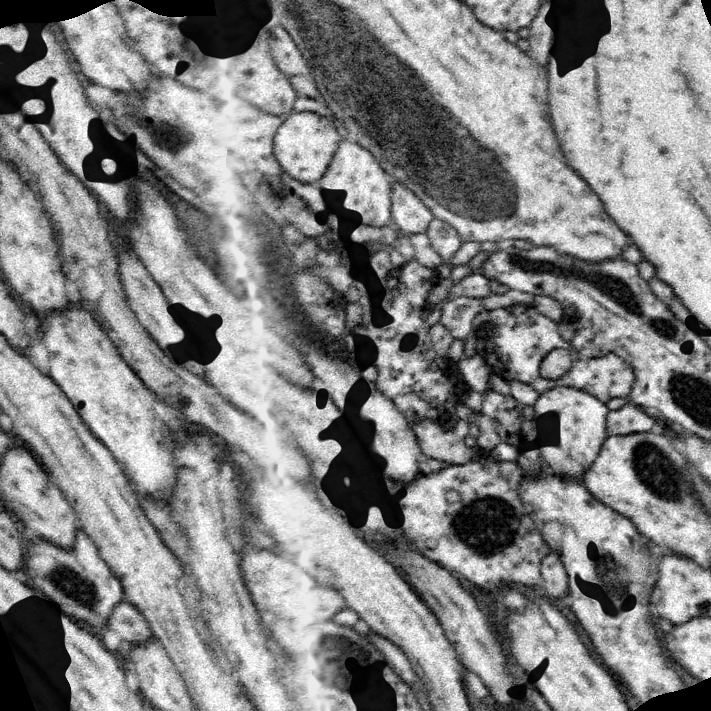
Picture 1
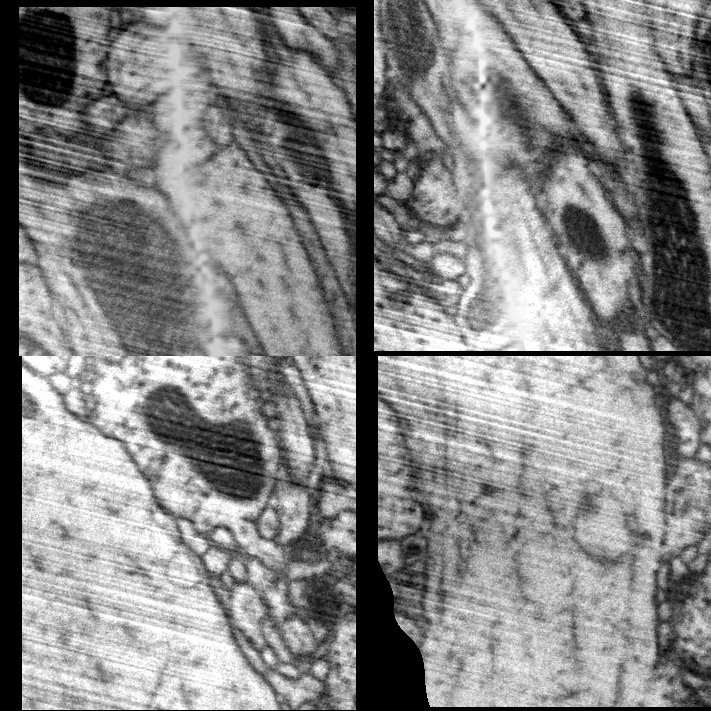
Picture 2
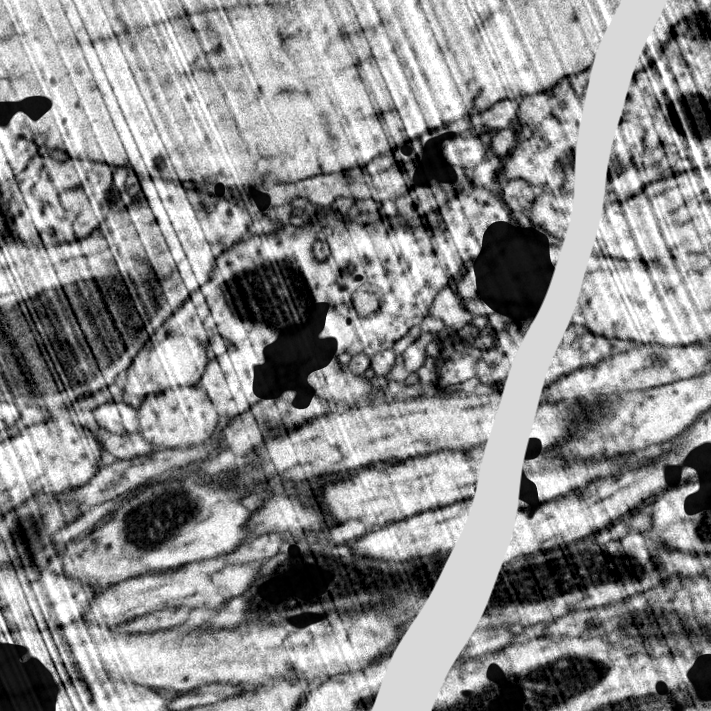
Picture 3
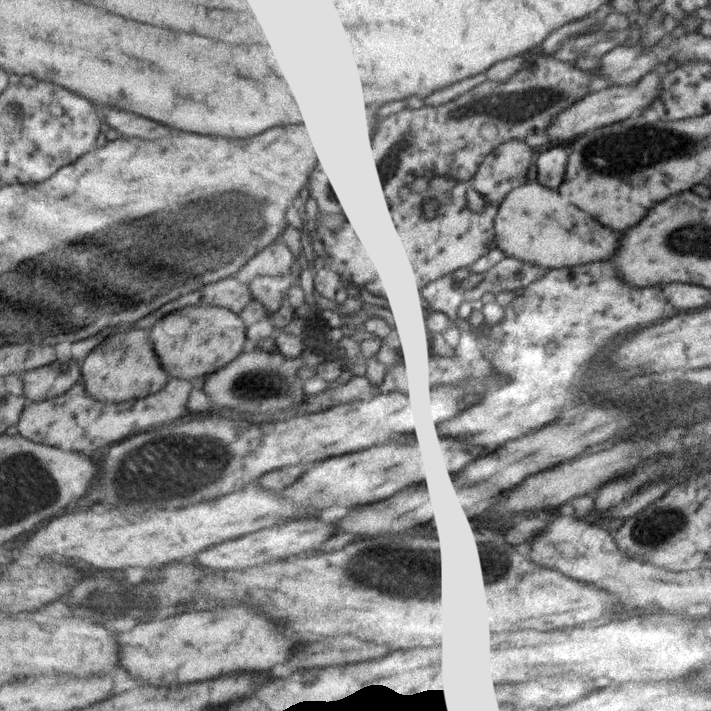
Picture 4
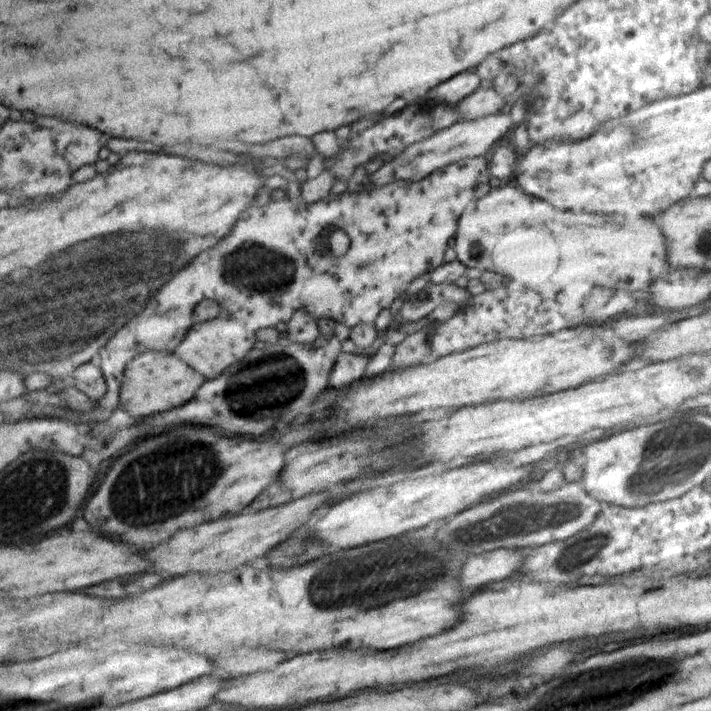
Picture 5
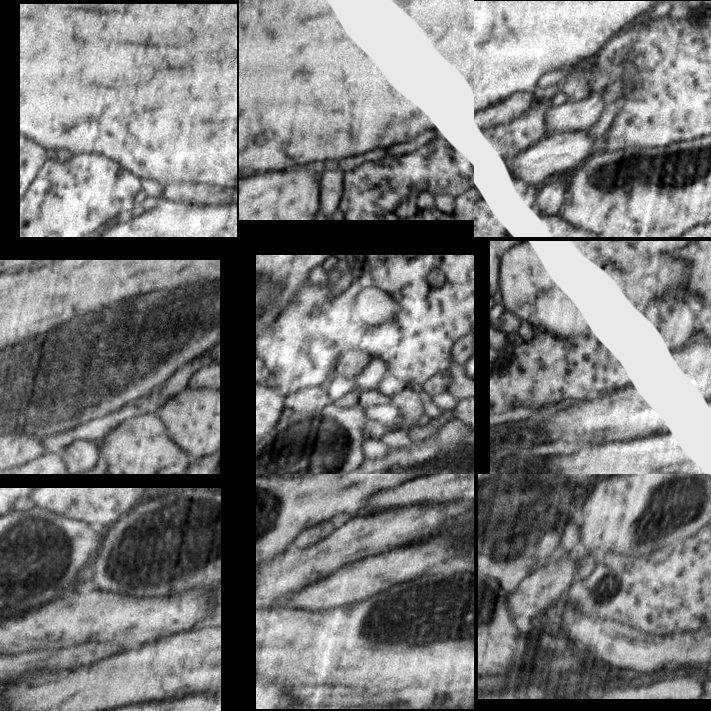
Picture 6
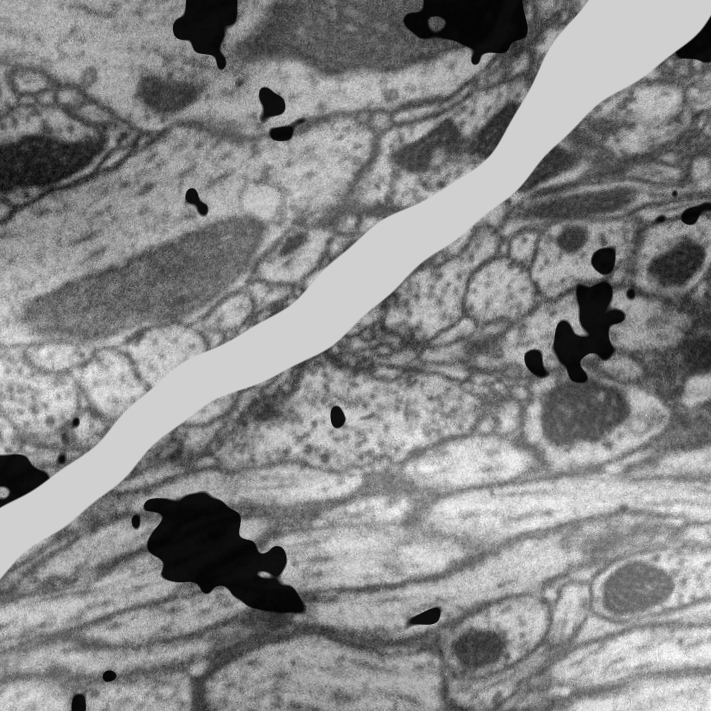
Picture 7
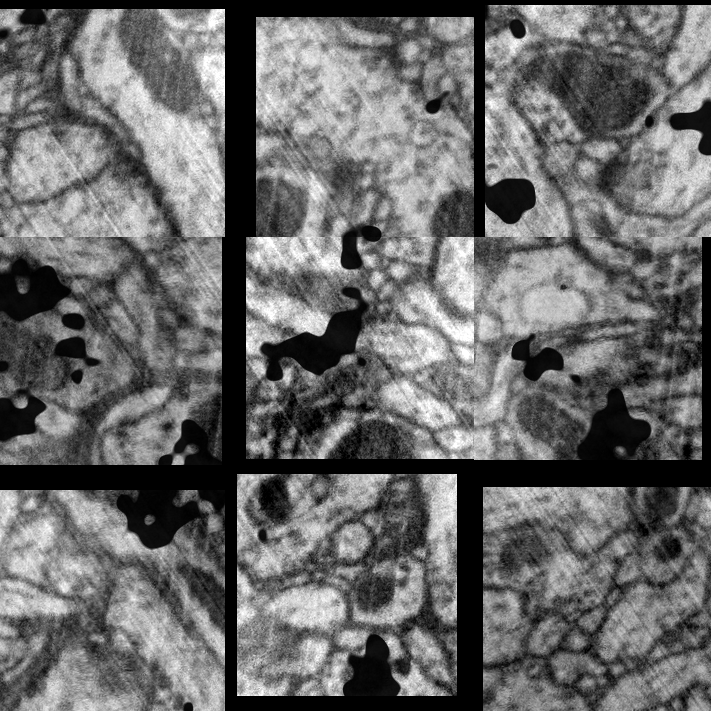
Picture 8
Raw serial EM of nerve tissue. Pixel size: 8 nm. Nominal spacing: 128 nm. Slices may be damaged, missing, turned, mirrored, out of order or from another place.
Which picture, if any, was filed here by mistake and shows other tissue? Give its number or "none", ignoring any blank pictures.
8

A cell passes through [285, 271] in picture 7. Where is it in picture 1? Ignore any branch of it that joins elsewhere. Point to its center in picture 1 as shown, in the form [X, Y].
[612, 312]

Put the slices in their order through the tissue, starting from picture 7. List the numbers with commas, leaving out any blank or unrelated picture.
7, 1, 4, 6, 5, 3, 2

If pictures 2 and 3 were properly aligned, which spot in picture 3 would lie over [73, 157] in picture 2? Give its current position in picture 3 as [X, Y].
[163, 303]

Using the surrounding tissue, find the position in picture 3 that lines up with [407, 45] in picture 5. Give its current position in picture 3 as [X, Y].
[428, 81]

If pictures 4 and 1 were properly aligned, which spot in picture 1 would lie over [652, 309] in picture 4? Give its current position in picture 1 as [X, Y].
[533, 565]

